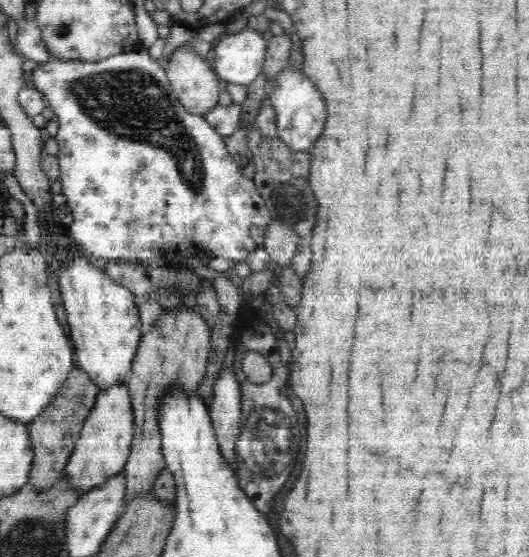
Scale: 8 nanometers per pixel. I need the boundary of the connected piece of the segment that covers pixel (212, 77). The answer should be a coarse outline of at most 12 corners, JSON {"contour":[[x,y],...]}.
{"contour":[[180,46],[168,57],[170,85],[189,114],[219,104],[212,64]]}

